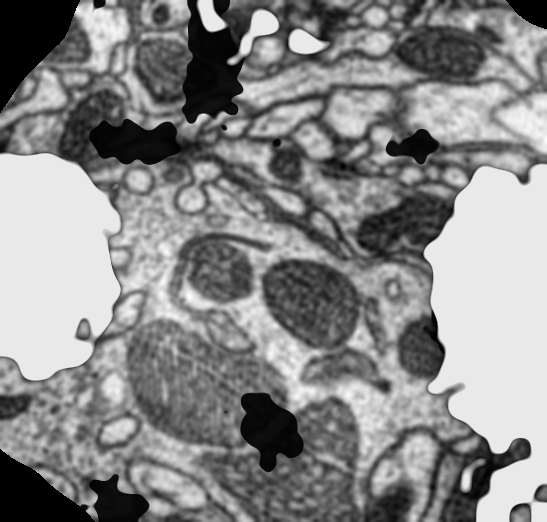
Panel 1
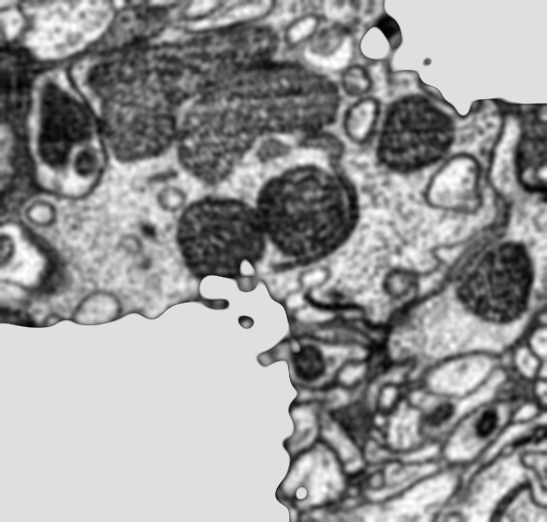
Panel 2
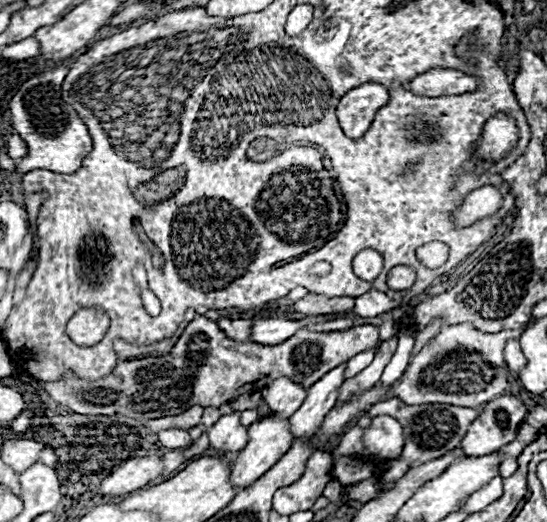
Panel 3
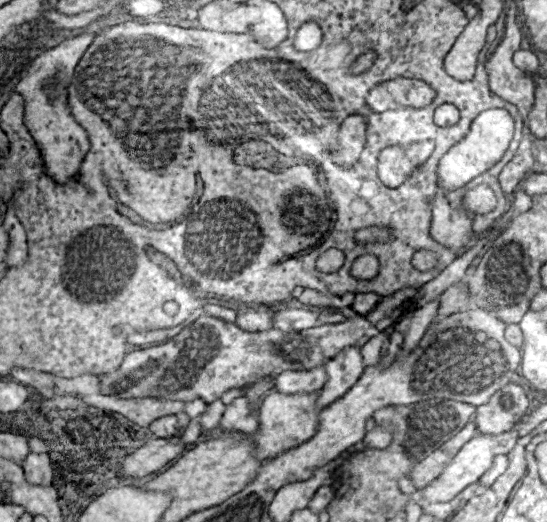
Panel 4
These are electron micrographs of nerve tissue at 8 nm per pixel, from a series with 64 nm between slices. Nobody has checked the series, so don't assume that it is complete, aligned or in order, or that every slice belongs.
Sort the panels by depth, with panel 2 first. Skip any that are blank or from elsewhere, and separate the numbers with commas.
2, 3, 1, 4

